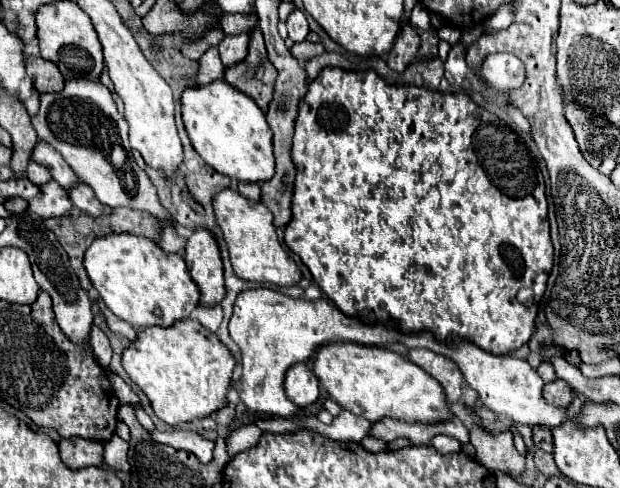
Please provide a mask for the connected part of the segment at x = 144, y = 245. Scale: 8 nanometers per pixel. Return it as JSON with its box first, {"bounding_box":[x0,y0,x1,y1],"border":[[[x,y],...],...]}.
{"bounding_box":[84,233,200,329],"border":[[[120,233],[120,235],[106,235],[96,239],[84,257],[84,267],[88,271],[88,277],[92,285],[98,289],[100,297],[104,299],[106,307],[120,319],[128,321],[136,329],[146,329],[146,327],[170,327],[174,321],[190,317],[190,313],[198,307],[200,293],[198,287],[194,285],[194,279],[188,275],[190,271],[186,269],[186,261],[178,253],[162,253],[154,241],[146,237],[138,237],[132,233]]]}

